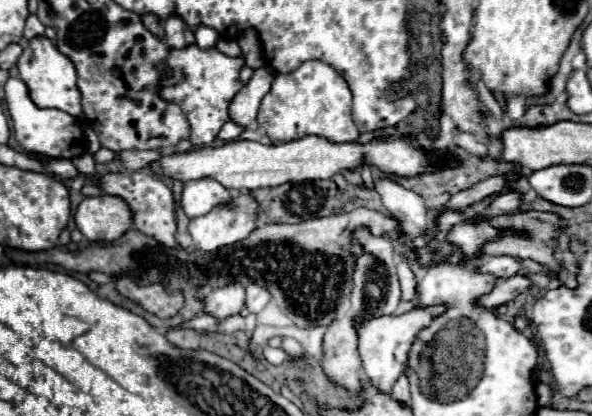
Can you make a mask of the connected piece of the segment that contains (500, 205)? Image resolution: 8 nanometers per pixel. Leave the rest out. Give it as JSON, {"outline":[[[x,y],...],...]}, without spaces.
{"outline":[[[505,191],[505,193],[499,193],[495,195],[493,203],[491,203],[491,211],[487,215],[499,215],[499,213],[511,213],[511,211],[517,211],[519,209],[519,195],[515,191]]]}

